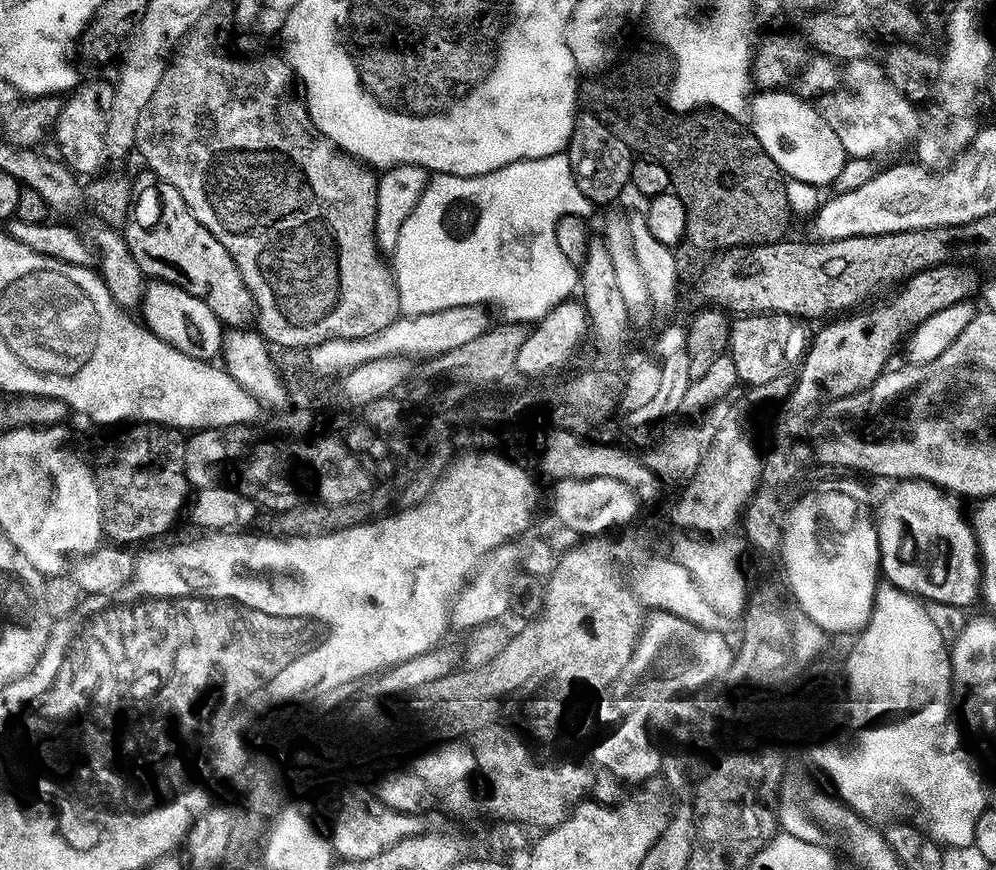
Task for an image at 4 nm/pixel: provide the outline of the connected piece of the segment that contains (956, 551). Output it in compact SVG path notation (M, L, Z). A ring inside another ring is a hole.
M902 480L891 486L892 493L874 512L883 579L913 594L925 592L936 604L964 608L974 603L978 600L980 558L966 512L964 516L960 509L961 497L925 480ZM900 548L904 552L916 552L920 572L909 576L904 573Z

